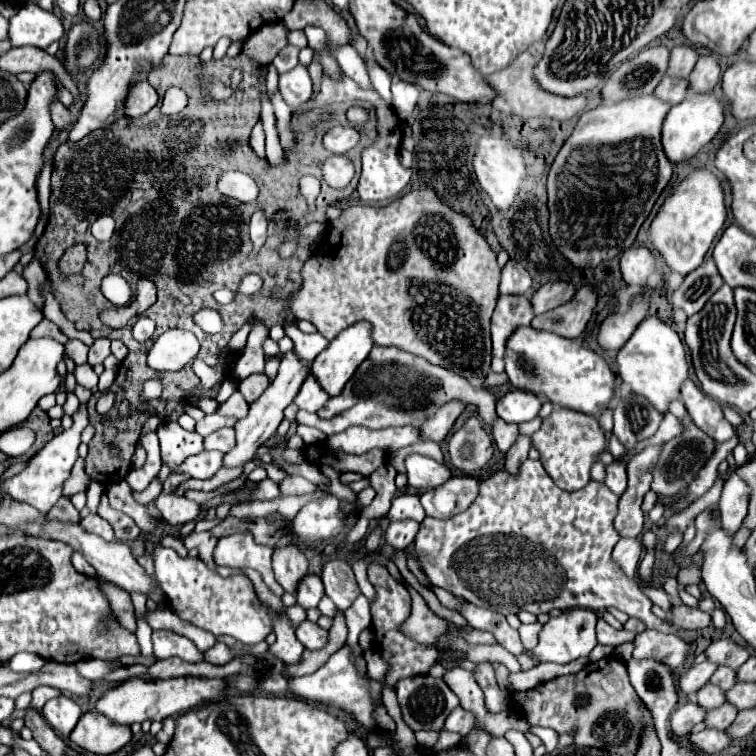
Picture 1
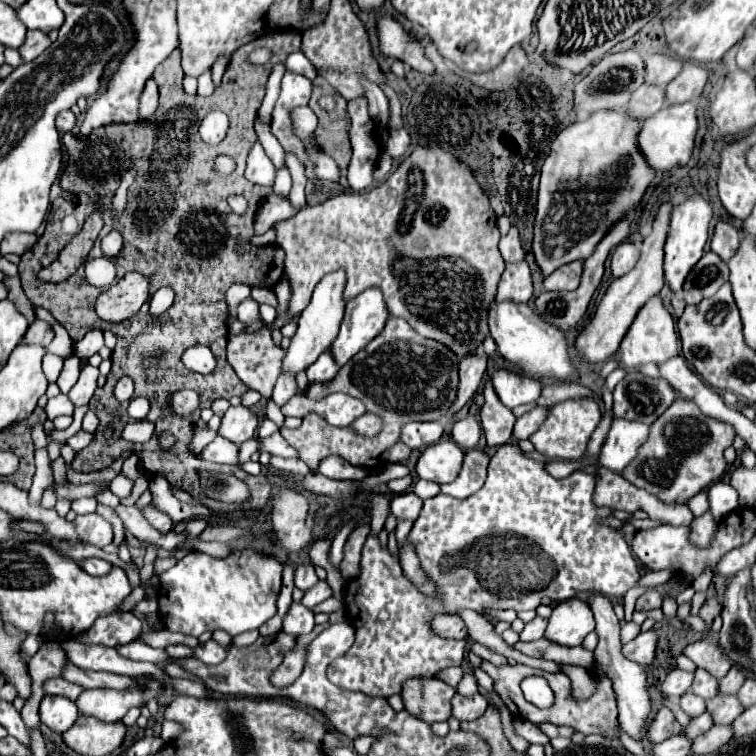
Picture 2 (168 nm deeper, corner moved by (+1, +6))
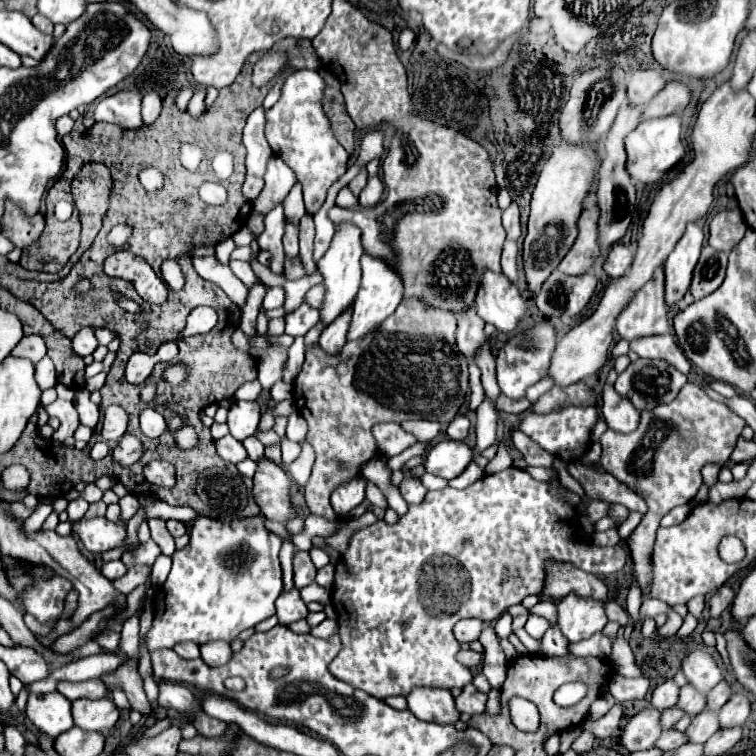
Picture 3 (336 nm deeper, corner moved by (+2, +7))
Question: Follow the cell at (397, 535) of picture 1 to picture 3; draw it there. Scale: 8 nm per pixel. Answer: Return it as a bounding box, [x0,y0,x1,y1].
[400,477,426,505]

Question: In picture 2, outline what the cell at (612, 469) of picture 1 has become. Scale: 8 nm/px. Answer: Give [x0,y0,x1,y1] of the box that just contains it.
[599,418,647,474]

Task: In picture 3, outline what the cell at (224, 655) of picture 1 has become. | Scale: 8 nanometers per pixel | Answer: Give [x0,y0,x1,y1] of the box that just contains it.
[200,641,232,667]

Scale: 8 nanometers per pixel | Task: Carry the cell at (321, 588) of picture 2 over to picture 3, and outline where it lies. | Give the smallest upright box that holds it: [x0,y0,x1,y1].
[316,565,334,589]

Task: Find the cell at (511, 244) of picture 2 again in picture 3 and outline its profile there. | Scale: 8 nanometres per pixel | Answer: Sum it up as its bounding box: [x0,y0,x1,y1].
[502,203,520,241]

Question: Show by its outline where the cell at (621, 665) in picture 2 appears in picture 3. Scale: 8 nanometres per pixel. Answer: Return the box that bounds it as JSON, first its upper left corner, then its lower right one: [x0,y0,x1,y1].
[542,565,608,603]

